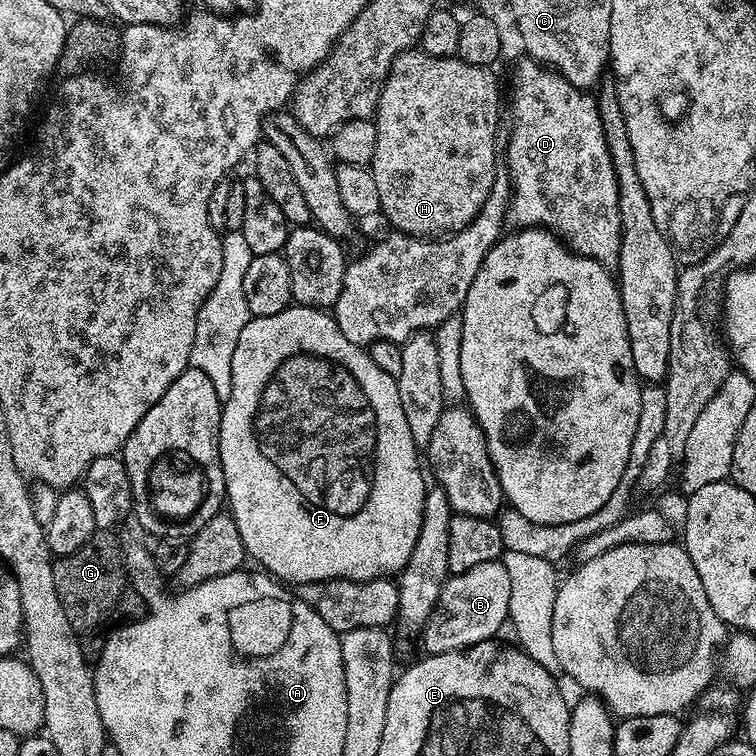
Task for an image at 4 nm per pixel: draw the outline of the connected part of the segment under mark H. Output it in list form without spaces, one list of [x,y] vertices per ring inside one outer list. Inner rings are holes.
[[[409,50],[401,54],[388,71],[388,81],[378,100],[374,123],[376,126],[376,145],[370,165],[374,174],[374,182],[378,186],[378,202],[380,212],[393,225],[395,231],[404,232],[408,236],[423,236],[425,238],[443,238],[470,226],[482,210],[486,198],[492,192],[492,187],[498,175],[496,169],[496,127],[500,124],[500,84],[492,73],[491,67],[474,66],[470,62],[456,56],[431,56],[422,50]]]

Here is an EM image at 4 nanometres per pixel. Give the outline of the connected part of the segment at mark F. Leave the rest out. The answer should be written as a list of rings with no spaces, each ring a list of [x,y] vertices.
[[[289,306],[289,308],[282,310],[278,314],[270,314],[269,316],[252,316],[251,319],[246,322],[246,326],[242,329],[242,334],[238,337],[238,346],[234,349],[232,382],[233,390],[230,393],[230,398],[222,404],[220,409],[220,457],[222,458],[222,470],[224,471],[226,508],[238,526],[238,534],[242,534],[245,553],[247,553],[251,559],[253,556],[253,558],[261,564],[257,565],[259,565],[267,575],[273,578],[292,576],[291,583],[293,585],[309,584],[312,580],[342,579],[359,580],[363,582],[366,580],[392,578],[399,574],[399,572],[401,572],[406,566],[406,562],[410,562],[410,554],[414,551],[414,542],[418,542],[418,530],[422,530],[422,506],[424,505],[426,483],[424,484],[424,476],[420,473],[420,464],[422,468],[422,456],[416,447],[414,438],[410,438],[410,429],[406,423],[406,413],[402,410],[402,398],[398,398],[396,377],[386,374],[386,370],[382,370],[376,365],[374,358],[370,358],[370,354],[367,350],[359,344],[350,342],[350,338],[346,338],[346,334],[342,334],[342,330],[338,326],[335,315],[329,314],[327,311],[318,308]]]

